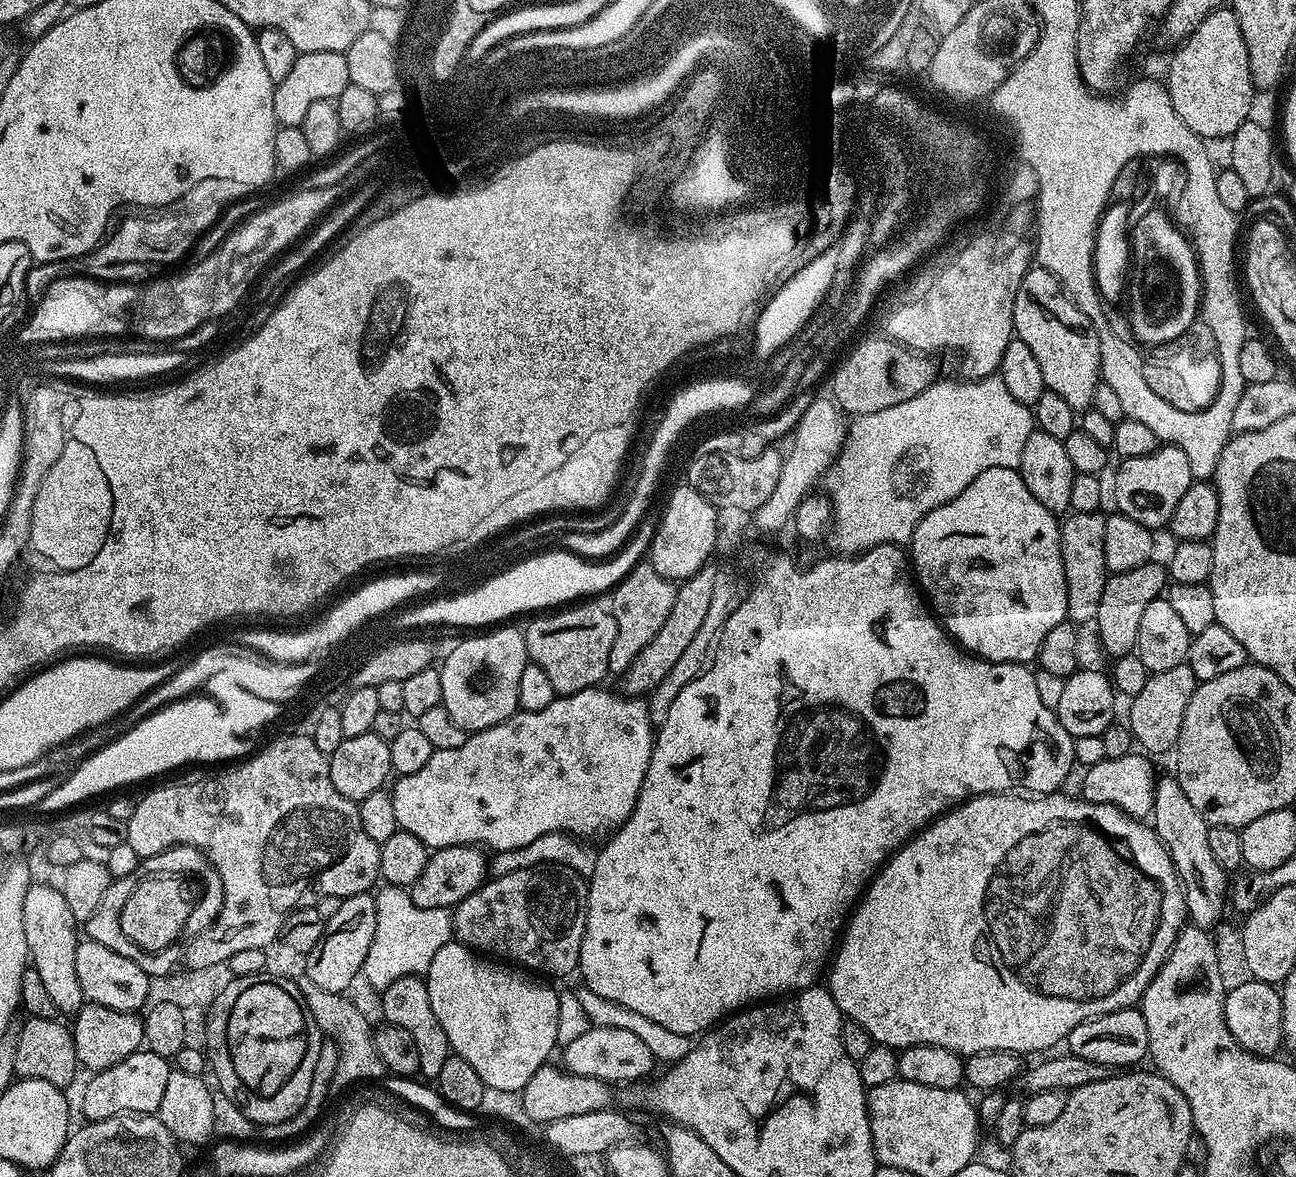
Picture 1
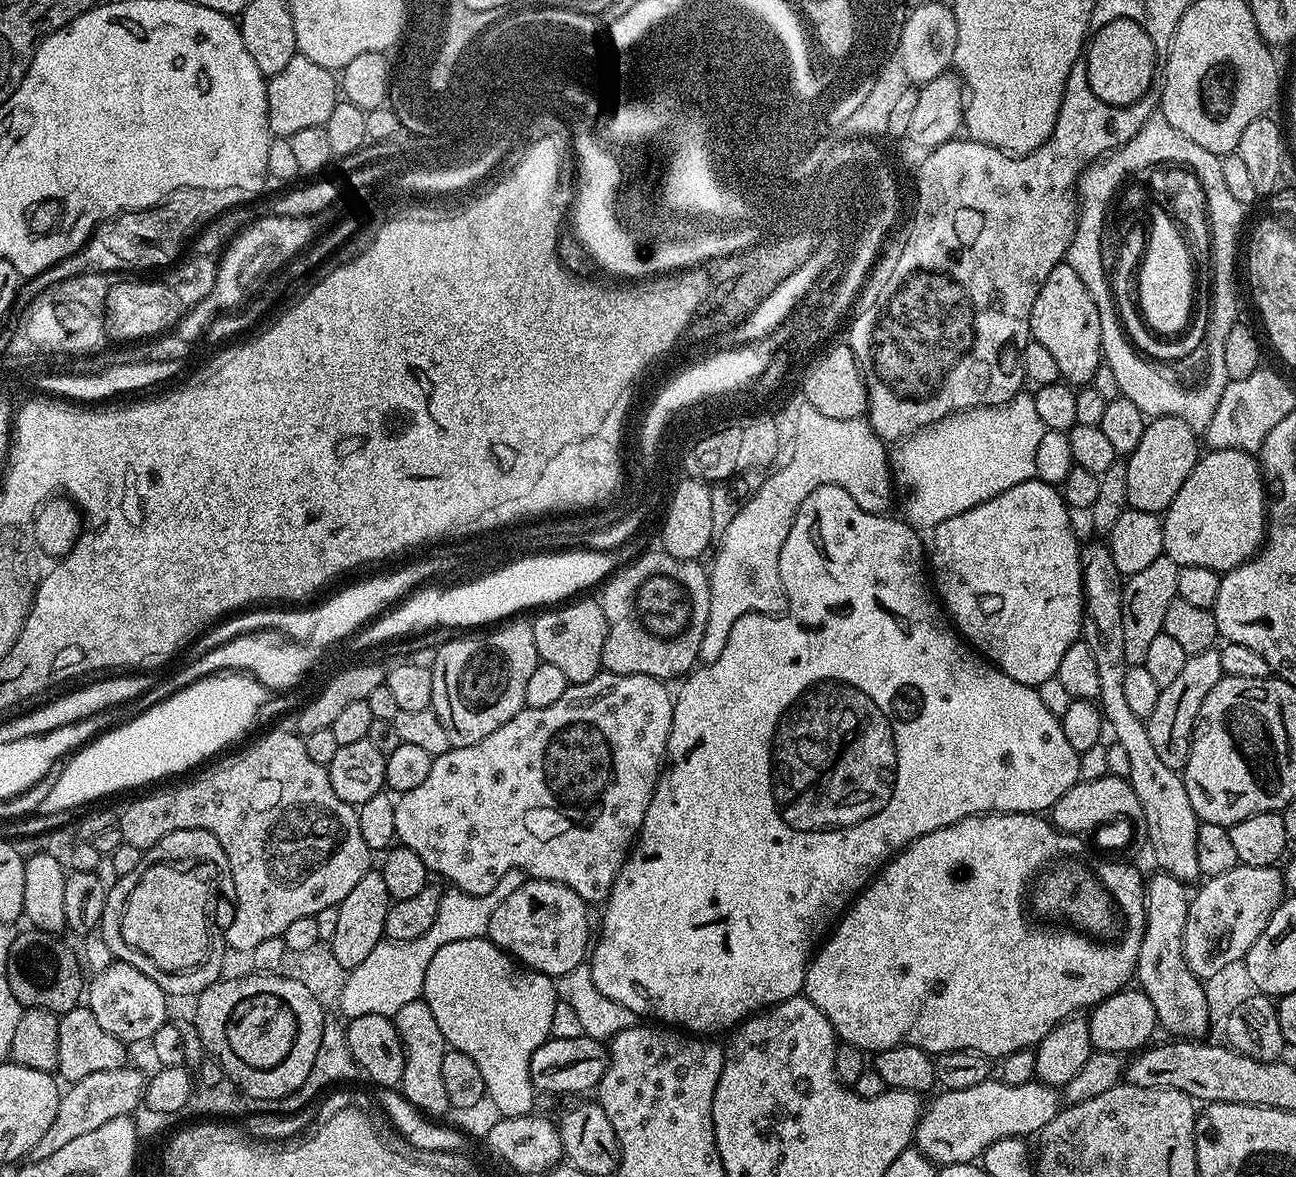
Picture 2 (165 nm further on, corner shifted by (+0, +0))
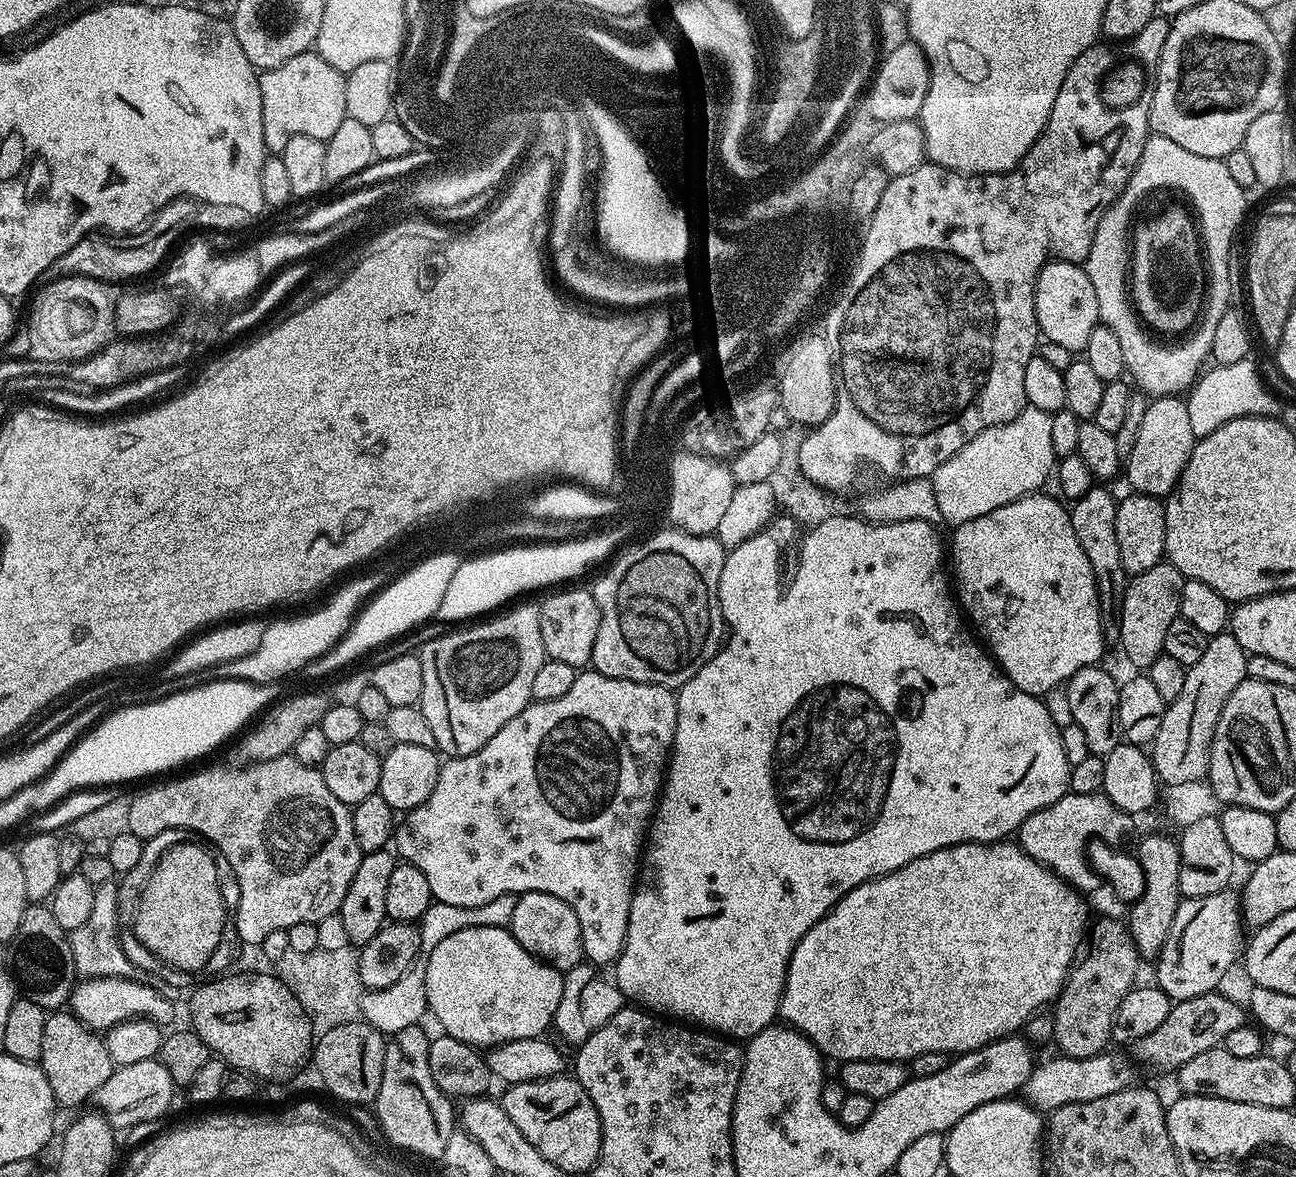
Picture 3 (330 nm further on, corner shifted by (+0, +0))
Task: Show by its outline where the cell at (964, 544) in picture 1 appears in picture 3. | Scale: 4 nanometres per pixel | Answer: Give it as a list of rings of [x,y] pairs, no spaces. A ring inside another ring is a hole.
[[[1044,495],[1023,496],[1006,506],[998,506],[998,510],[990,510],[990,514],[982,514],[982,518],[974,518],[965,524],[955,525],[953,532],[956,533],[952,536],[952,544],[950,540],[950,568],[954,573],[954,584],[958,589],[958,603],[961,609],[967,613],[970,620],[972,615],[971,623],[973,625],[976,623],[980,627],[987,651],[994,657],[998,667],[1008,675],[1010,682],[1014,682],[1018,690],[1041,698],[1055,688],[1067,685],[1070,677],[1078,670],[1091,664],[1100,664],[1104,656],[1104,620],[1100,617],[1100,592],[1096,589],[1098,574],[1090,566],[1090,558],[1086,558],[1086,550],[1082,550],[1078,542],[1078,534],[1074,534],[1071,511],[1055,495],[1054,497]]]

